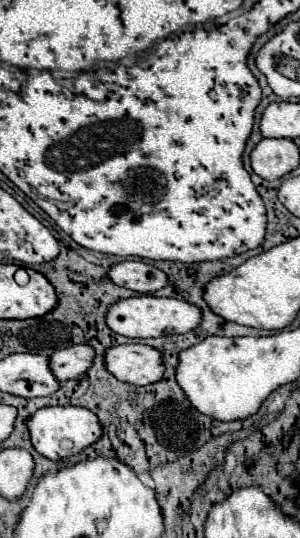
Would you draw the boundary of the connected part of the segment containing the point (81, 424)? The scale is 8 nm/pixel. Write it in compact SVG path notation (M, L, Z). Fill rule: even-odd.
M47 406L47 408L39 408L35 414L31 414L25 420L25 426L31 434L31 444L33 448L49 458L49 460L61 460L67 456L73 456L77 452L81 452L83 448L91 446L93 442L97 442L97 438L101 436L101 426L97 422L97 416L87 410L87 408L79 408L79 406Z

